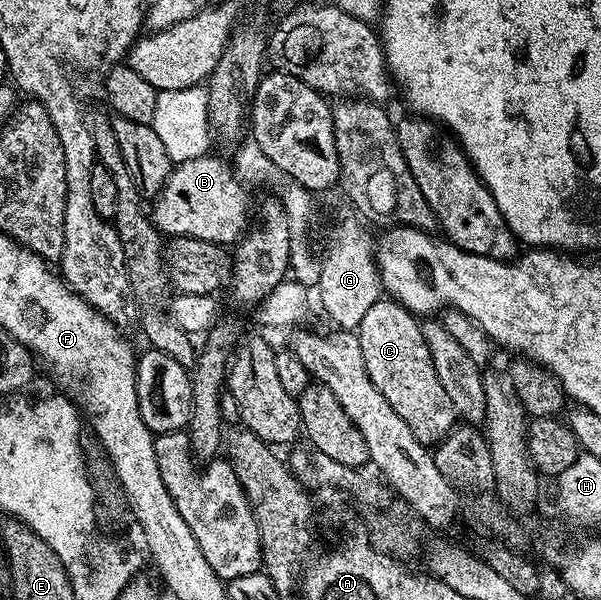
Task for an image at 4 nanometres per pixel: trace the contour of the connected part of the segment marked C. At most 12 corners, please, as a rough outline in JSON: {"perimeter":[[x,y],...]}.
{"perimeter":[[380,296],[358,328],[369,380],[425,444],[457,415],[420,319]]}

